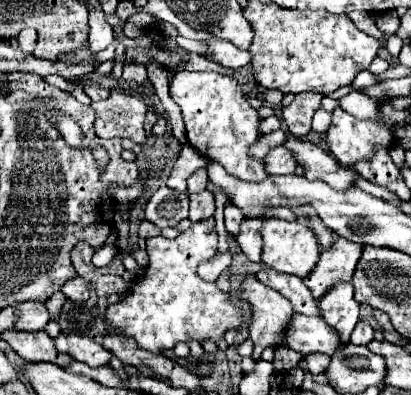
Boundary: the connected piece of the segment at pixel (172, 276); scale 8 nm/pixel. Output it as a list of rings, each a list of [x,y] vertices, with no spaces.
[[[206,219],[200,223],[192,223],[190,229],[186,229],[182,235],[176,239],[164,239],[164,237],[150,237],[146,239],[146,251],[150,255],[150,263],[146,269],[144,277],[138,277],[130,293],[120,301],[108,307],[108,321],[110,325],[118,327],[124,335],[134,337],[136,343],[152,353],[164,353],[164,349],[174,349],[178,341],[188,341],[188,339],[212,339],[218,341],[226,333],[226,329],[236,329],[238,325],[244,323],[244,311],[234,303],[232,293],[222,293],[216,283],[206,283],[196,275],[196,267],[202,261],[208,261],[216,255],[218,247],[218,233],[214,227],[214,219]]]

